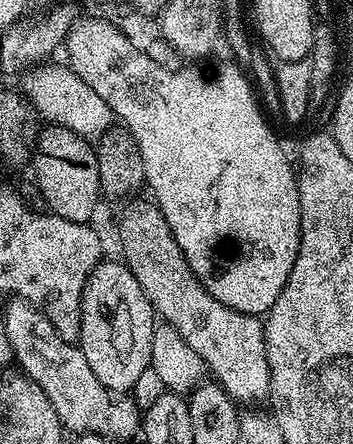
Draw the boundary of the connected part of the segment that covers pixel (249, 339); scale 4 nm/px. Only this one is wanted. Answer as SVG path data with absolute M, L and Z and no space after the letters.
M140 199L129 200L128 210L118 217L122 260L134 279L138 279L138 287L142 287L146 299L150 299L157 318L174 327L174 331L190 343L190 348L204 360L207 372L233 401L244 407L255 406L252 405L255 401L267 402L270 367L266 359L263 320L218 303L218 299L202 287L194 271L190 271L190 263L186 263L186 255L182 247L178 247L178 239L174 239L174 231L170 231L170 223L166 223L160 208L151 200L136 200Z

